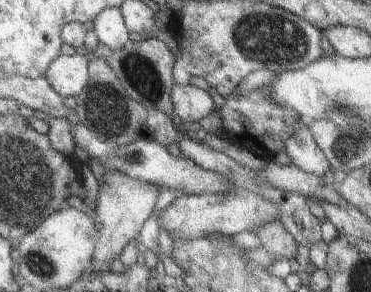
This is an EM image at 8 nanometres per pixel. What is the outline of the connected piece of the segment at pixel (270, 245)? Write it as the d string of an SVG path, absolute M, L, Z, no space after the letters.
M279 218L267 223L254 231L261 240L264 250L269 251L278 260L286 258L288 261L297 256L298 243L293 235L279 222Z

